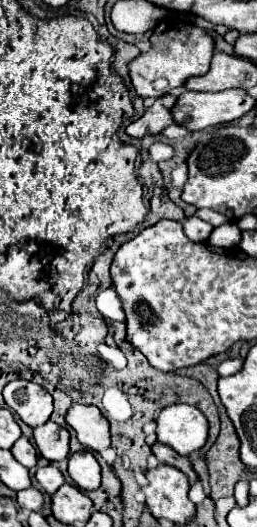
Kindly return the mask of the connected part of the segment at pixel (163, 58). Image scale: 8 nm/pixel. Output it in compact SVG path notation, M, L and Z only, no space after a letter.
M167 17L155 27L151 35L151 49L129 63L129 75L135 93L143 99L163 97L171 93L171 89L185 85L187 77L205 75L209 71L211 57L213 57L213 39L203 29L191 25L189 21Z

